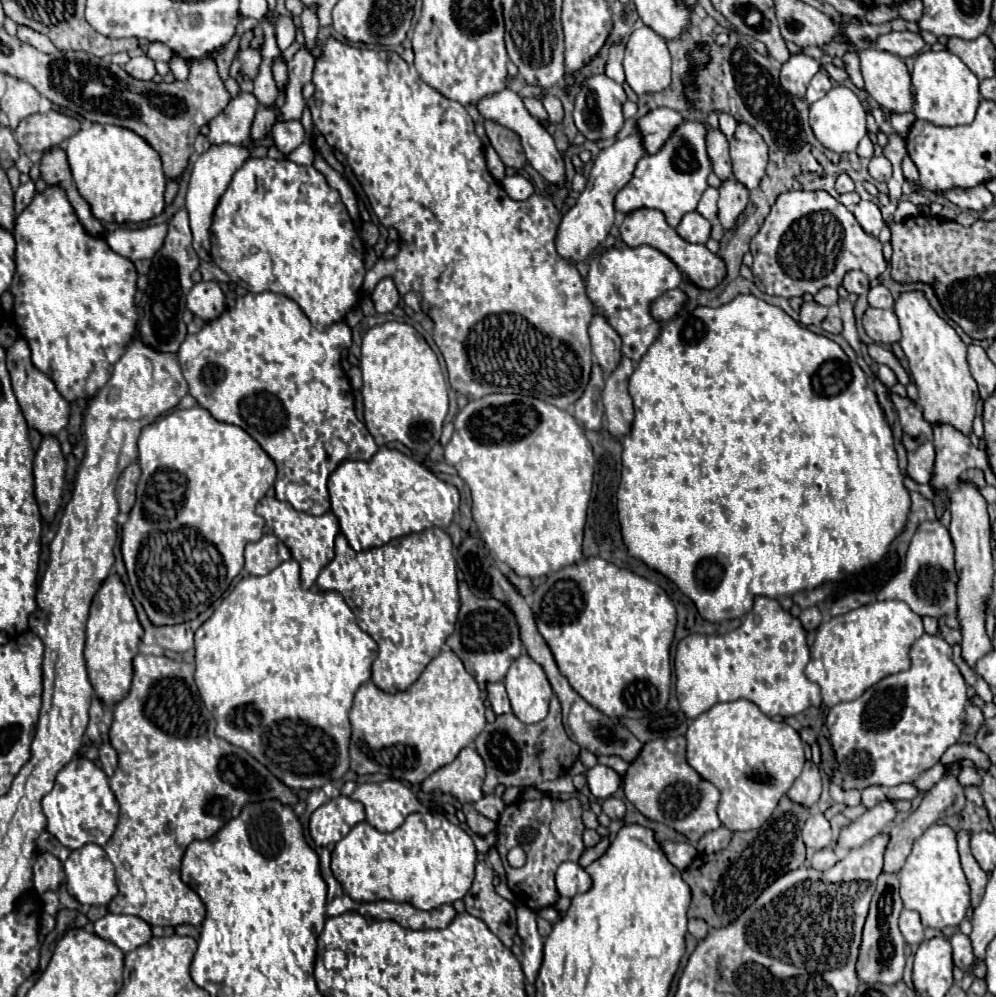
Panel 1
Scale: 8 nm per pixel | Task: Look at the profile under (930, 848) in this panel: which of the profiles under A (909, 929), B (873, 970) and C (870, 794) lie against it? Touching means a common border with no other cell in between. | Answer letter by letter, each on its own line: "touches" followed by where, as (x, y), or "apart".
A: touches (918, 913)
B: touches (898, 891)
C: apart

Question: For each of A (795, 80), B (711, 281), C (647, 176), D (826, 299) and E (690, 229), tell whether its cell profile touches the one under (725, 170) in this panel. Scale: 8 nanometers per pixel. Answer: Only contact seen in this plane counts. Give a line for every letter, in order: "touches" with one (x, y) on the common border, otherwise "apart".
A: apart
B: apart
C: touches (706, 149)
D: apart
E: apart

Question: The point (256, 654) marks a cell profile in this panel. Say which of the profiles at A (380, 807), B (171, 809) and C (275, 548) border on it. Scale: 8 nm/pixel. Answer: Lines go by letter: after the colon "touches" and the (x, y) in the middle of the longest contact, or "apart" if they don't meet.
A: apart
B: touches (234, 744)
C: touches (269, 571)

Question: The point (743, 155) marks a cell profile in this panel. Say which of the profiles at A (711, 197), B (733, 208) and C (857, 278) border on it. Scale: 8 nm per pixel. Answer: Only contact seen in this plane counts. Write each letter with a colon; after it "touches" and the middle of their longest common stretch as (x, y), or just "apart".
A: apart
B: touches (741, 183)
C: apart

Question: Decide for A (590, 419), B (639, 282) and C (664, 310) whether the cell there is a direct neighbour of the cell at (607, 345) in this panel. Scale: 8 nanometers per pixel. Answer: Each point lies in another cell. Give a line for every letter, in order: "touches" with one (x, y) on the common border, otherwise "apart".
A: touches (600, 367)
B: touches (613, 328)
C: apart

